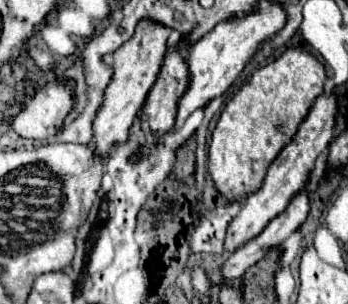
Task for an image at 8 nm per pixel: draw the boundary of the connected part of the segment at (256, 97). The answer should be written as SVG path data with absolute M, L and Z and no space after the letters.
M303 45L287 47L273 63L267 63L261 69L257 69L251 75L251 79L225 103L209 145L209 173L221 195L239 201L241 197L251 195L261 187L269 165L281 153L281 149L293 141L313 101L323 93L325 81L327 81L327 71L315 55L305 51Z

